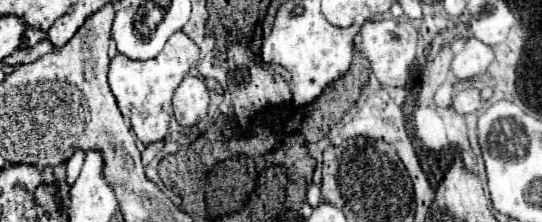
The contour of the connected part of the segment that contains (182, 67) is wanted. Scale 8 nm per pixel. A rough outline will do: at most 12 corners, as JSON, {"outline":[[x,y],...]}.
{"outline":[[176,31],[154,59],[110,61],[110,91],[142,145],[170,135],[174,89],[200,59]]}

